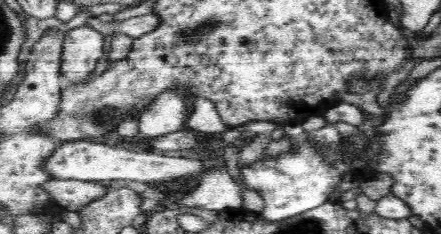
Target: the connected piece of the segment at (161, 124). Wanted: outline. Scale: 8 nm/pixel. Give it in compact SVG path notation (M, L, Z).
M163 91L138 114L137 139L147 140L183 131L189 114L187 100L177 96L175 91Z

